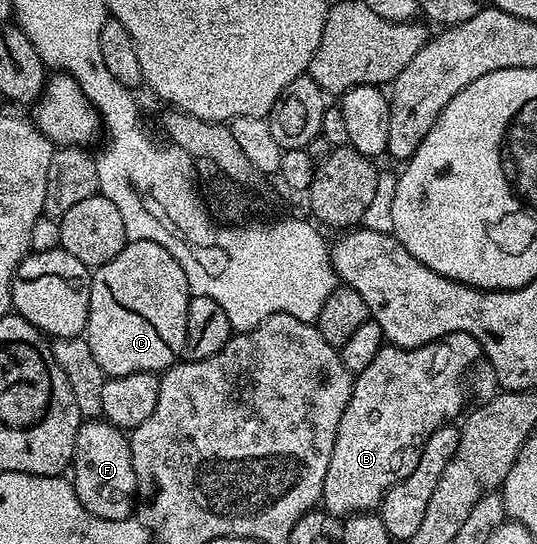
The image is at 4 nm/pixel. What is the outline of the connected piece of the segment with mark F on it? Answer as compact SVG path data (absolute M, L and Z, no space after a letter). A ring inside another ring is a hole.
M89 418L77 431L71 465L71 483L79 502L95 518L128 520L134 515L137 502L137 479L131 462L129 436L104 418Z

